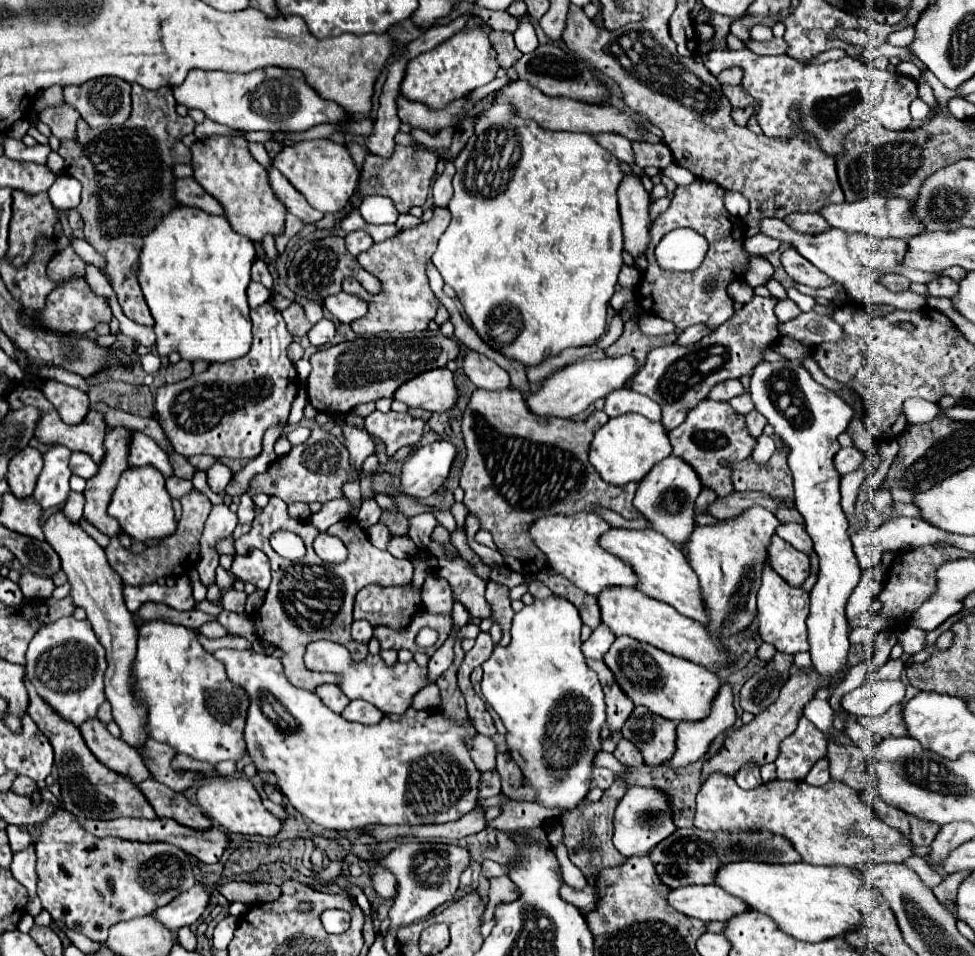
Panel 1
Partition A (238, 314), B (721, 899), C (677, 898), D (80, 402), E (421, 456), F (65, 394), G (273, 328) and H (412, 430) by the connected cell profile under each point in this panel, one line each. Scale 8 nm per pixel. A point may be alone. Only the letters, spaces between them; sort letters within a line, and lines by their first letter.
A
B C
D F
E
G
H

